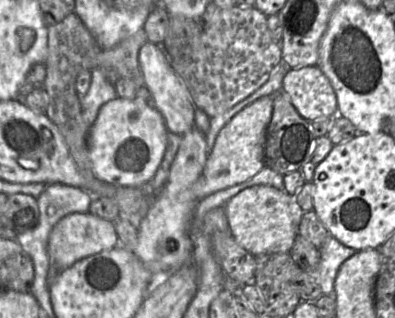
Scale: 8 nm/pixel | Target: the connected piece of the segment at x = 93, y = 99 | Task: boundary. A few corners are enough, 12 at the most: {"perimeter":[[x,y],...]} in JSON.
{"perimeter":[[93,69],[88,92],[80,97],[88,128],[101,106],[117,97],[103,70]]}

